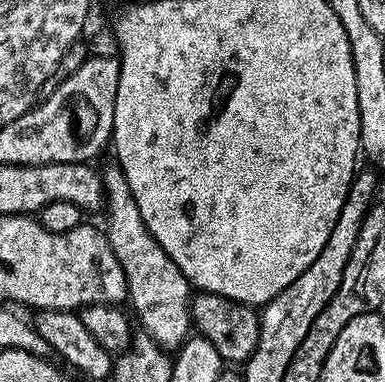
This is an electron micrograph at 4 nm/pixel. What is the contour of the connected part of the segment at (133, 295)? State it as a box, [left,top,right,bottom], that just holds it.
[101,165,191,353]

